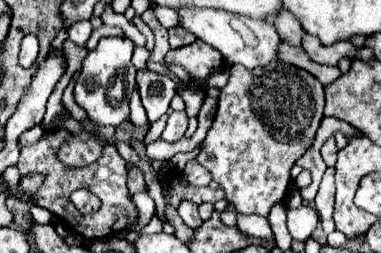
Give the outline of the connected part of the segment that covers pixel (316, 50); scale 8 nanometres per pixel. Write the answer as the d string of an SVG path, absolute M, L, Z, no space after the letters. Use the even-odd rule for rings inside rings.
M304 35L304 41L302 41L302 49L308 53L308 57L316 63L322 63L322 65L338 65L338 61L342 57L354 57L358 49L352 47L350 41L338 41L336 45L322 45L316 37L312 35Z

